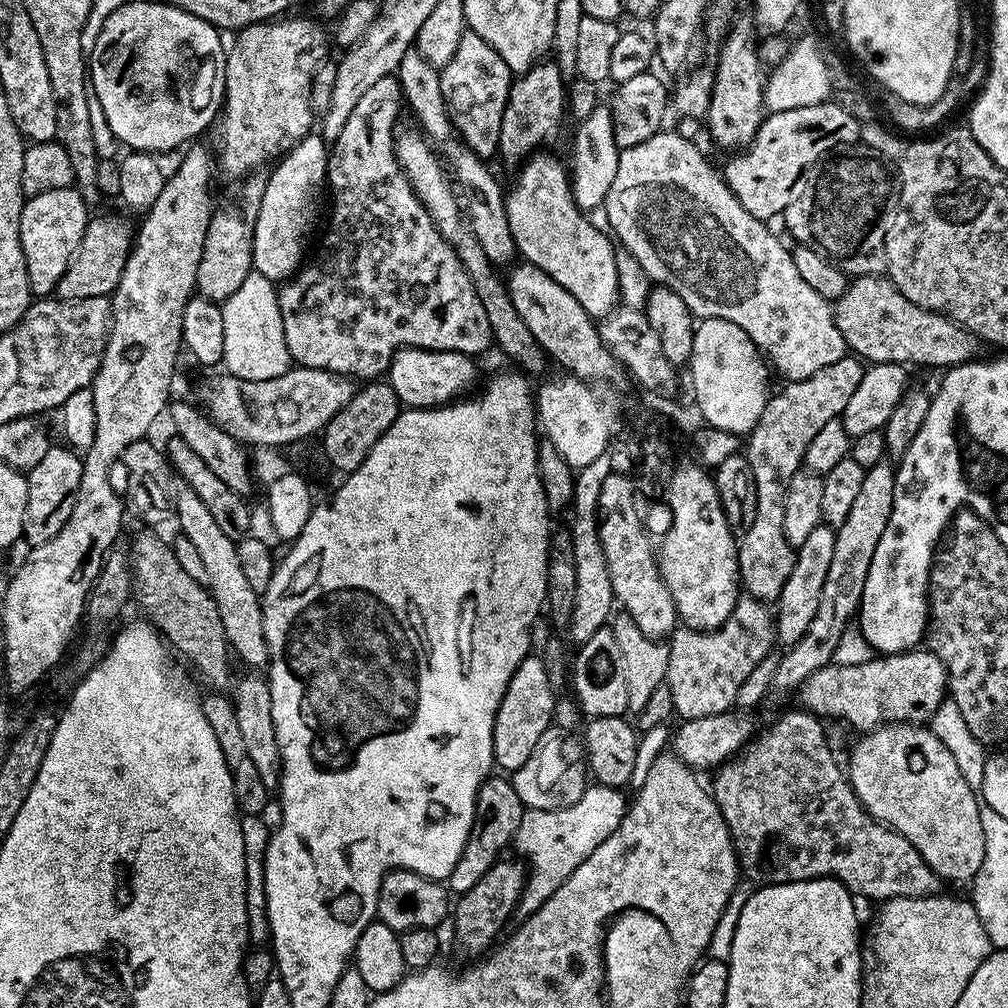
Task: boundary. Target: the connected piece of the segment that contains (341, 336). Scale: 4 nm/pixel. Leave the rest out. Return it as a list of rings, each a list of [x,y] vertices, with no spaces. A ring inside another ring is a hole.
[[[388,75],[382,77],[359,99],[358,104],[350,113],[350,118],[346,121],[346,126],[343,126],[341,134],[339,134],[335,143],[331,145],[328,154],[328,178],[326,181],[327,191],[332,191],[332,213],[328,216],[328,233],[320,240],[320,249],[316,252],[316,257],[312,261],[309,259],[291,278],[283,281],[278,288],[278,306],[282,314],[282,326],[284,327],[284,337],[286,338],[286,346],[288,353],[292,356],[293,361],[302,368],[321,368],[324,371],[332,371],[334,374],[351,377],[356,382],[372,382],[377,378],[383,377],[387,373],[388,368],[391,366],[392,359],[395,352],[400,348],[424,348],[426,351],[458,351],[464,355],[473,358],[479,357],[479,352],[484,352],[489,347],[493,347],[494,341],[492,339],[492,331],[490,330],[490,322],[486,322],[486,310],[482,310],[482,302],[478,300],[478,290],[474,290],[474,282],[470,278],[470,274],[466,274],[466,270],[462,266],[462,262],[456,257],[456,252],[453,248],[444,242],[442,234],[434,226],[434,222],[430,218],[428,211],[422,206],[422,202],[414,194],[414,190],[410,186],[408,179],[404,177],[404,172],[400,169],[400,163],[396,157],[396,141],[394,139],[394,129],[397,127],[396,115],[399,114],[400,108],[402,109],[402,95],[400,83],[395,75]]]

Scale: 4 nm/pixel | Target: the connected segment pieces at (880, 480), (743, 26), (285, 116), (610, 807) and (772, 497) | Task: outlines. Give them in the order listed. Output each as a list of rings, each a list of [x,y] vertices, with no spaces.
[[[882,459],[866,469],[854,506],[850,514],[846,514],[846,522],[836,528],[834,558],[830,561],[830,571],[826,574],[826,586],[822,588],[818,614],[814,616],[814,622],[810,624],[810,630],[804,637],[791,645],[785,651],[788,653],[784,657],[781,655],[776,661],[776,673],[770,689],[773,697],[784,696],[787,692],[795,693],[800,683],[814,670],[831,664],[842,634],[853,627],[862,602],[862,590],[866,586],[866,574],[870,574],[870,562],[874,558],[874,550],[878,550],[878,538],[882,538],[882,530],[886,530],[886,522],[890,522],[895,481],[896,469],[891,459]]]
[[[751,15],[740,16],[732,24],[724,45],[720,48],[720,57],[714,63],[712,78],[712,97],[706,123],[708,132],[716,139],[720,148],[728,150],[743,150],[758,134],[760,123],[764,121],[766,109],[764,107],[765,73],[760,73],[762,61],[758,51],[757,33],[754,31],[754,20]]]
[[[276,18],[271,22],[251,24],[248,28],[239,29],[235,33],[236,41],[227,49],[224,61],[224,103],[218,120],[218,168],[228,176],[243,178],[257,171],[264,159],[275,161],[313,131],[310,82],[317,66],[325,63],[328,40],[314,21],[288,19]]]
[[[593,783],[574,806],[557,808],[555,812],[533,808],[525,811],[522,822],[514,837],[514,848],[527,864],[526,883],[520,896],[519,911],[531,914],[539,910],[542,902],[586,862],[590,854],[618,830],[626,811],[625,793],[619,788],[608,788],[604,784]]]
[[[845,354],[838,362],[830,362],[830,366],[822,366],[818,374],[810,374],[805,380],[794,380],[785,383],[780,393],[769,395],[766,406],[762,410],[762,418],[747,433],[748,449],[746,455],[750,462],[750,470],[754,470],[754,486],[756,487],[756,509],[754,510],[754,522],[739,537],[738,551],[740,553],[740,584],[746,589],[747,595],[756,600],[765,602],[779,601],[782,588],[790,579],[796,562],[796,549],[788,540],[784,529],[786,522],[786,494],[790,482],[797,472],[801,471],[804,464],[804,455],[814,442],[814,434],[826,426],[826,422],[837,419],[843,413],[846,402],[850,402],[850,394],[858,390],[858,382],[862,382],[865,365],[855,355]]]

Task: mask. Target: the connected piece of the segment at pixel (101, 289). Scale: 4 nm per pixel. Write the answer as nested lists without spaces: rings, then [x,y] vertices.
[[[96,216],[89,219],[82,242],[73,256],[66,274],[58,282],[55,295],[62,300],[85,300],[111,297],[122,278],[122,270],[134,247],[134,228],[120,216]]]

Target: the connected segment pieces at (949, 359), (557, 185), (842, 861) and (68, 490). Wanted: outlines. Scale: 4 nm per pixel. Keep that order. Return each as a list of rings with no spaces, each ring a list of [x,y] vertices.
[[[887,275],[879,276],[857,276],[849,283],[845,290],[834,301],[834,315],[836,325],[844,338],[844,343],[861,361],[872,364],[925,364],[928,368],[940,368],[947,370],[955,364],[964,364],[968,360],[977,359],[976,352],[982,347],[977,333],[971,332],[961,324],[944,316],[940,312],[932,312],[929,308],[918,306],[894,286]]]
[[[533,154],[523,161],[516,185],[506,192],[506,218],[509,219],[516,251],[527,263],[550,274],[558,286],[574,294],[589,316],[602,318],[621,303],[617,245],[603,227],[595,228],[574,202],[565,161],[563,164],[556,156],[540,155],[544,154]]]
[[[807,711],[788,712],[769,732],[764,732],[755,737],[743,749],[739,758],[729,759],[720,765],[716,776],[716,788],[714,787],[714,795],[716,805],[720,807],[720,812],[724,816],[726,826],[732,835],[732,844],[736,848],[736,858],[740,861],[741,873],[752,875],[753,885],[767,886],[770,884],[793,884],[799,880],[818,880],[821,878],[835,878],[840,883],[846,885],[849,892],[857,897],[869,896],[875,902],[883,902],[885,900],[893,900],[894,898],[922,898],[923,896],[934,896],[941,891],[941,877],[936,875],[936,871],[929,866],[922,858],[922,854],[918,854],[918,850],[914,850],[914,846],[910,846],[910,842],[902,834],[898,834],[887,824],[880,823],[875,820],[869,812],[861,809],[860,800],[854,794],[852,785],[846,779],[846,772],[843,767],[836,765],[836,756],[832,753],[832,748],[828,745],[828,736],[824,733],[821,717]]]
[[[49,446],[42,462],[26,473],[28,478],[28,501],[24,515],[23,539],[29,545],[50,542],[62,526],[70,518],[70,510],[74,510],[74,502],[78,494],[78,482],[82,482],[84,461],[71,447],[56,448]]]

